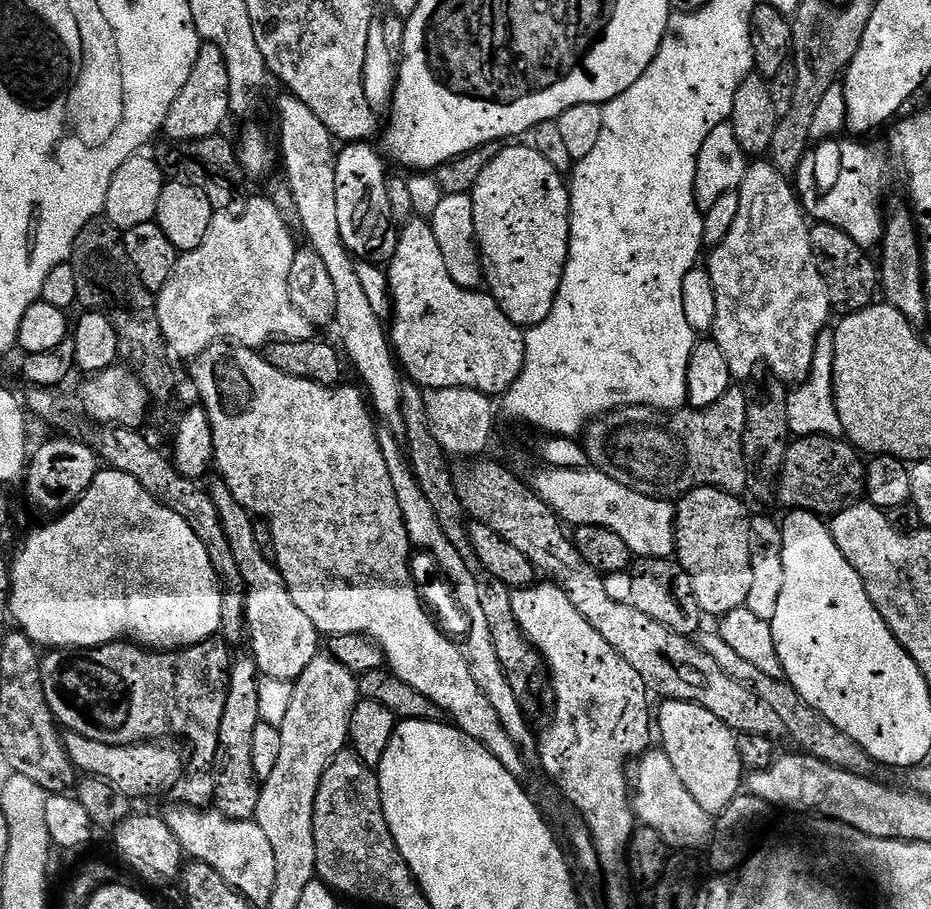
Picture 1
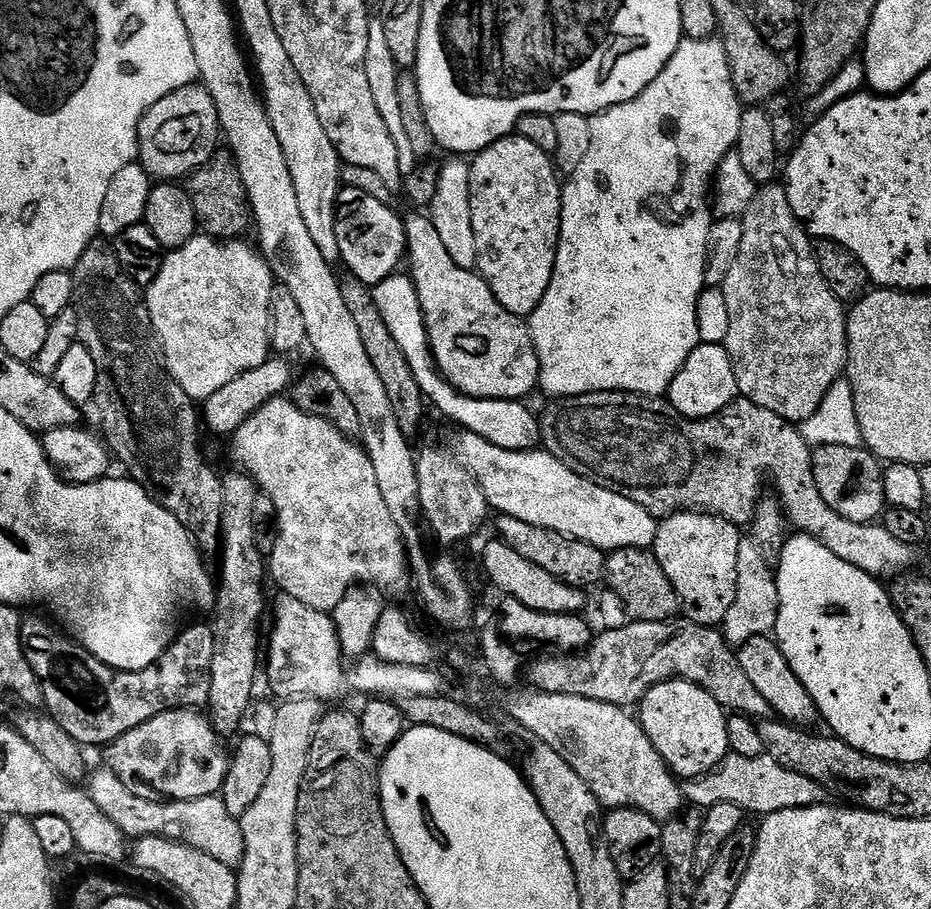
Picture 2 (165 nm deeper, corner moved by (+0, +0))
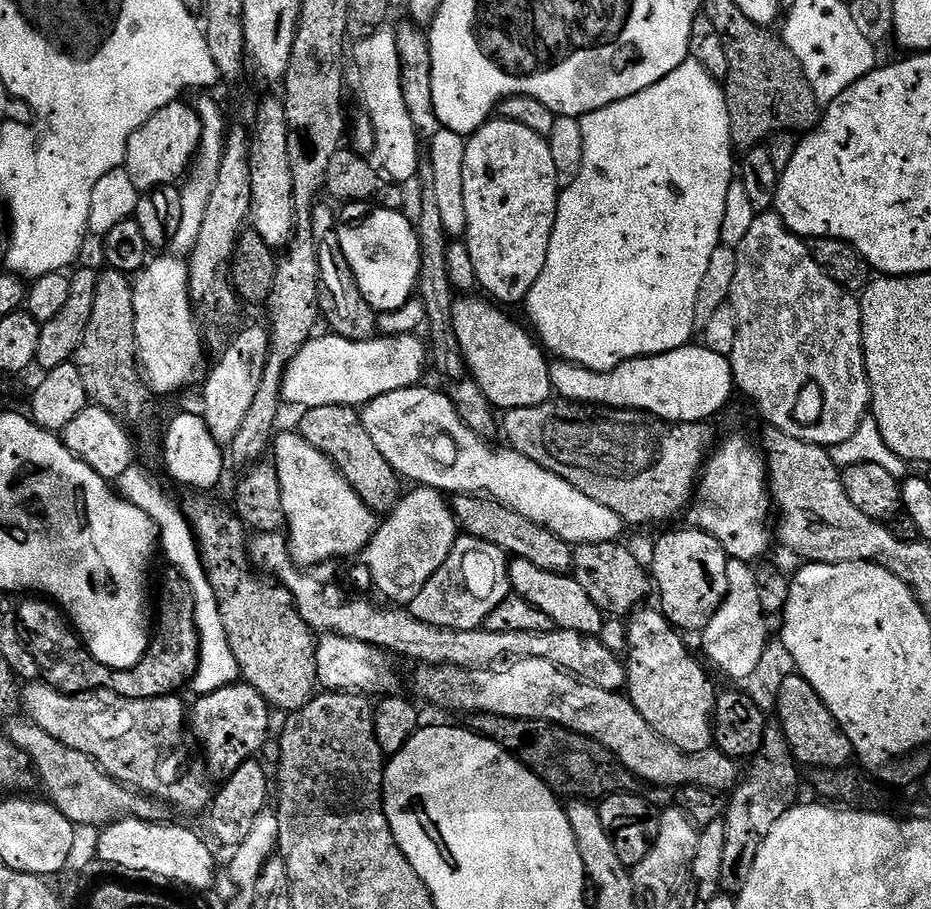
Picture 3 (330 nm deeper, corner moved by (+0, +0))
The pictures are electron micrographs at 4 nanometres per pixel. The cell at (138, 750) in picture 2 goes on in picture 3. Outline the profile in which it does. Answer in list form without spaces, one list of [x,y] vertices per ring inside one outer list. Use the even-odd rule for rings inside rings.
[[[237,682],[228,684],[222,690],[214,690],[210,694],[200,696],[197,704],[190,708],[190,732],[200,739],[200,744],[204,747],[204,756],[208,759],[206,772],[209,777],[227,778],[242,766],[242,762],[259,757],[262,746],[270,739],[268,731],[272,728],[273,709],[269,708],[266,698],[254,690],[254,686]]]

